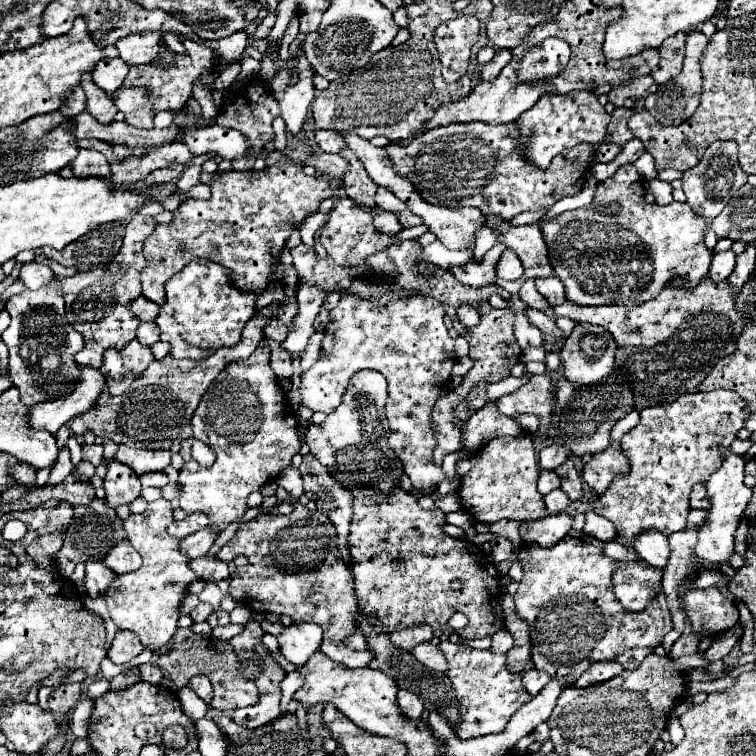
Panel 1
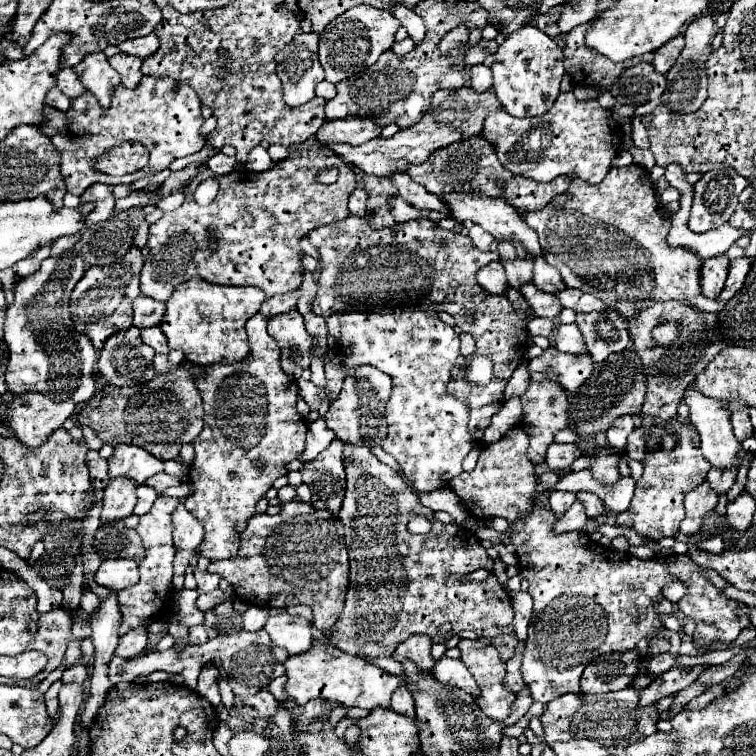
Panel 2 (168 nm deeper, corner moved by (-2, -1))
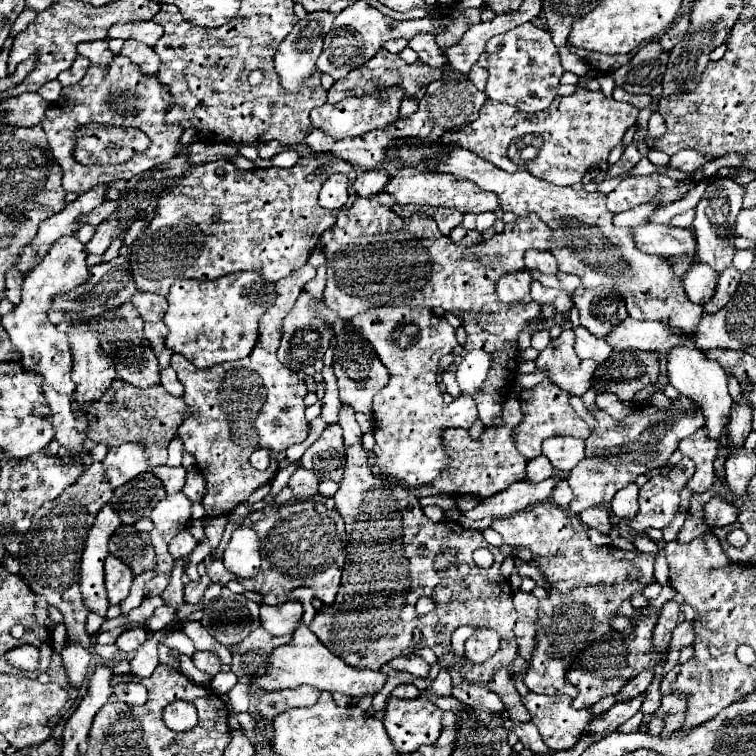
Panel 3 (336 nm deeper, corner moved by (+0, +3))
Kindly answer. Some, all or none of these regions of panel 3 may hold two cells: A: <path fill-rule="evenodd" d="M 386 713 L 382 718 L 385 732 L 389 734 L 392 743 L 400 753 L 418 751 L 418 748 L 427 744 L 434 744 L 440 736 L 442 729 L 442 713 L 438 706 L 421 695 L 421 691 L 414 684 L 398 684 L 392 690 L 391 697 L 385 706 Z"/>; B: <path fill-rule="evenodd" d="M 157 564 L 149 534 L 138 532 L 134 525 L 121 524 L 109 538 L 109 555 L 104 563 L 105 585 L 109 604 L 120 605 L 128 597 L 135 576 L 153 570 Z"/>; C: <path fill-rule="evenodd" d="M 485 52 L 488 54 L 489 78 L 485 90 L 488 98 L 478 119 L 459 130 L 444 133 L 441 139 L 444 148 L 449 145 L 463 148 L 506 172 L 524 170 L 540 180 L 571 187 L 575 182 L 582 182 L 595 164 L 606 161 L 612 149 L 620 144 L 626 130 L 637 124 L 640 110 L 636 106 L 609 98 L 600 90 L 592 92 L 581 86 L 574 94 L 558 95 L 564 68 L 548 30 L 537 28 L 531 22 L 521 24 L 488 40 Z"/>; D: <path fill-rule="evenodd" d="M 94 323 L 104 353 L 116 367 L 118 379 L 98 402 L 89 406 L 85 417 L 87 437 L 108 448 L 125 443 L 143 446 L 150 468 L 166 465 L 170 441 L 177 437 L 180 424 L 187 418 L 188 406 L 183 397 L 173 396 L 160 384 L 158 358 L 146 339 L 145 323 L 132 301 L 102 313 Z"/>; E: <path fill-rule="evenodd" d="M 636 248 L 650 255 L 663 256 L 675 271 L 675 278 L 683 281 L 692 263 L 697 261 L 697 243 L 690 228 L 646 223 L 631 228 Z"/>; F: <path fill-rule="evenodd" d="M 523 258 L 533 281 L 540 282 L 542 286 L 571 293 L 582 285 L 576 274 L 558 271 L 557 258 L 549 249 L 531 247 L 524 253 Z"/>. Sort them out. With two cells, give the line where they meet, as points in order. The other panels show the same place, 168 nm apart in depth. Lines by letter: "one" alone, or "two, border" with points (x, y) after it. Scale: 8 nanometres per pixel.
A: two, border (420, 695), (412, 698), (391, 697)
B: two, border (109, 555), (113, 555), (122, 561), (132, 571), (134, 576)
C: two, border (558, 96), (547, 108), (534, 112), (525, 112), (505, 101), (488, 98)
D: two, border (118, 379), (123, 379), (140, 387), (160, 385)
E: two, border (695, 256), (681, 255), (664, 258)
F: two, border (527, 269), (535, 269), (545, 273), (556, 273), (559, 271)

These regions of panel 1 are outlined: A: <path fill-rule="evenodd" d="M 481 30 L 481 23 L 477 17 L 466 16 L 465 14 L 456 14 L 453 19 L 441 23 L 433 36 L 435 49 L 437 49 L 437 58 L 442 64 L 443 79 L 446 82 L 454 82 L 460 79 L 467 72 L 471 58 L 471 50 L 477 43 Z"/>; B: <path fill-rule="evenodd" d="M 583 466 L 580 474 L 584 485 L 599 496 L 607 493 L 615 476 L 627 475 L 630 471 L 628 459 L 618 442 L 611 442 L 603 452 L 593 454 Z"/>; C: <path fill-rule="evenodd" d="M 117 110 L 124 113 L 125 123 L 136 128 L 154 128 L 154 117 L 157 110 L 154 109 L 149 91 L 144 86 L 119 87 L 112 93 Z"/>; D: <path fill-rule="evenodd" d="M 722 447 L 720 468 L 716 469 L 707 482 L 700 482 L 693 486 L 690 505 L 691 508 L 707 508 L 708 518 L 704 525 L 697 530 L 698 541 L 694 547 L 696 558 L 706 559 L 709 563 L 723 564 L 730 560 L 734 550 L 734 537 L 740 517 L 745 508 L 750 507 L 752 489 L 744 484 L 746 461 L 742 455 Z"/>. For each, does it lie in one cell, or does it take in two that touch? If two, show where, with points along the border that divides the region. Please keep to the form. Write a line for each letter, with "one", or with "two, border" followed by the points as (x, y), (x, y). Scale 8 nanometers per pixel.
A: one
B: one
C: one
D: two, border (705, 482), (707, 499), (710, 503), (709, 508)

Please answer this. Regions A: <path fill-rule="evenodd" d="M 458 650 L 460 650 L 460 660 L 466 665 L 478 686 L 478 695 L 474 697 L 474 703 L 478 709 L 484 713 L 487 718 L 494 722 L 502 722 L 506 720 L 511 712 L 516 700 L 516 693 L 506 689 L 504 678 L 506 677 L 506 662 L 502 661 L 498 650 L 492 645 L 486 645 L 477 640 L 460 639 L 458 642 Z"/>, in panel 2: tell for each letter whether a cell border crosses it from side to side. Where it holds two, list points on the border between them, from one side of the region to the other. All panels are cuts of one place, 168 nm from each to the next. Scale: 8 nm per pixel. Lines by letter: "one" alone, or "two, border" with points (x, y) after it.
A: one

